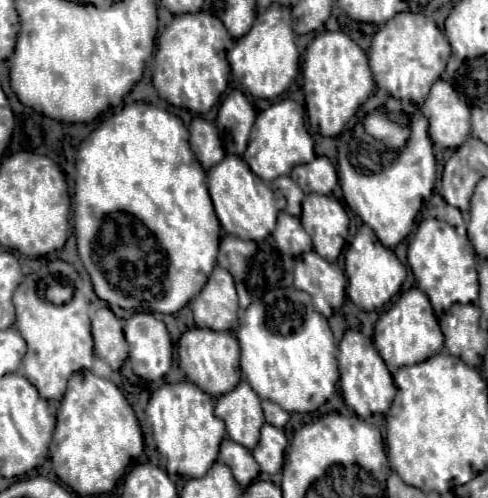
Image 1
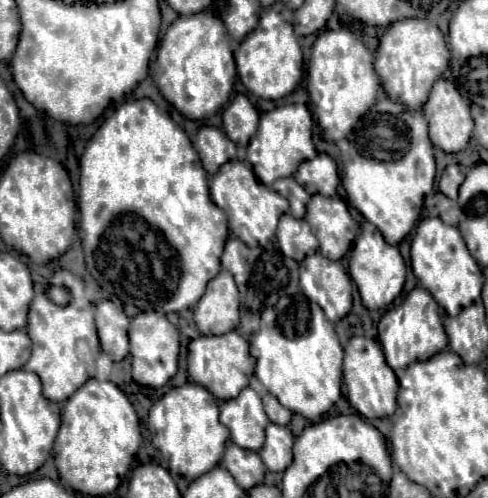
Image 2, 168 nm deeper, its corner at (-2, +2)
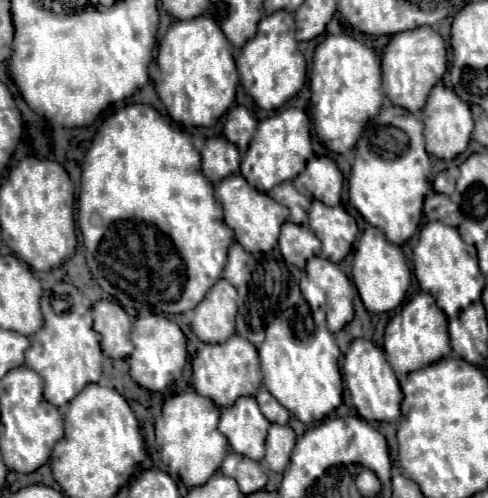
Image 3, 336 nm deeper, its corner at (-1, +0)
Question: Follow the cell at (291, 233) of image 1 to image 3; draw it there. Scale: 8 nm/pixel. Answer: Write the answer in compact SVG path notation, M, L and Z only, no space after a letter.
M285 223L281 227L281 237L279 237L279 249L283 253L283 259L299 269L305 267L305 261L313 255L319 255L321 251L321 241L309 231L307 225L295 225L295 223Z

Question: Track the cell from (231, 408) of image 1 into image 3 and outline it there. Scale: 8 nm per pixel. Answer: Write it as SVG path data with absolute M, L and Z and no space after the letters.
M241 397L233 407L221 411L219 431L229 439L235 453L261 461L265 457L265 435L269 425L255 397Z

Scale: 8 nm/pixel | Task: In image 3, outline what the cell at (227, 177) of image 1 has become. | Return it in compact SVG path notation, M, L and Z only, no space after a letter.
M243 175L225 177L217 189L215 199L221 203L225 213L225 223L235 231L235 239L243 245L247 253L267 253L277 245L279 229L289 217L289 209L277 201L273 201L267 193L253 189Z

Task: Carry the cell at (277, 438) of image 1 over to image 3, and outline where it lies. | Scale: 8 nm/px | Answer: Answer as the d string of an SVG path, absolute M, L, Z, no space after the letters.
M271 425L267 435L265 463L271 471L281 473L289 465L289 455L295 447L295 431L289 425Z

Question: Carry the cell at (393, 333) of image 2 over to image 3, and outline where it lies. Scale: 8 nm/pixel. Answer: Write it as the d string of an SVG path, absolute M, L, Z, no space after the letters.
M421 291L410 297L401 309L401 318L392 318L386 330L383 349L395 373L417 371L451 353L449 333L447 333L447 315L437 307L433 295L429 293Z

